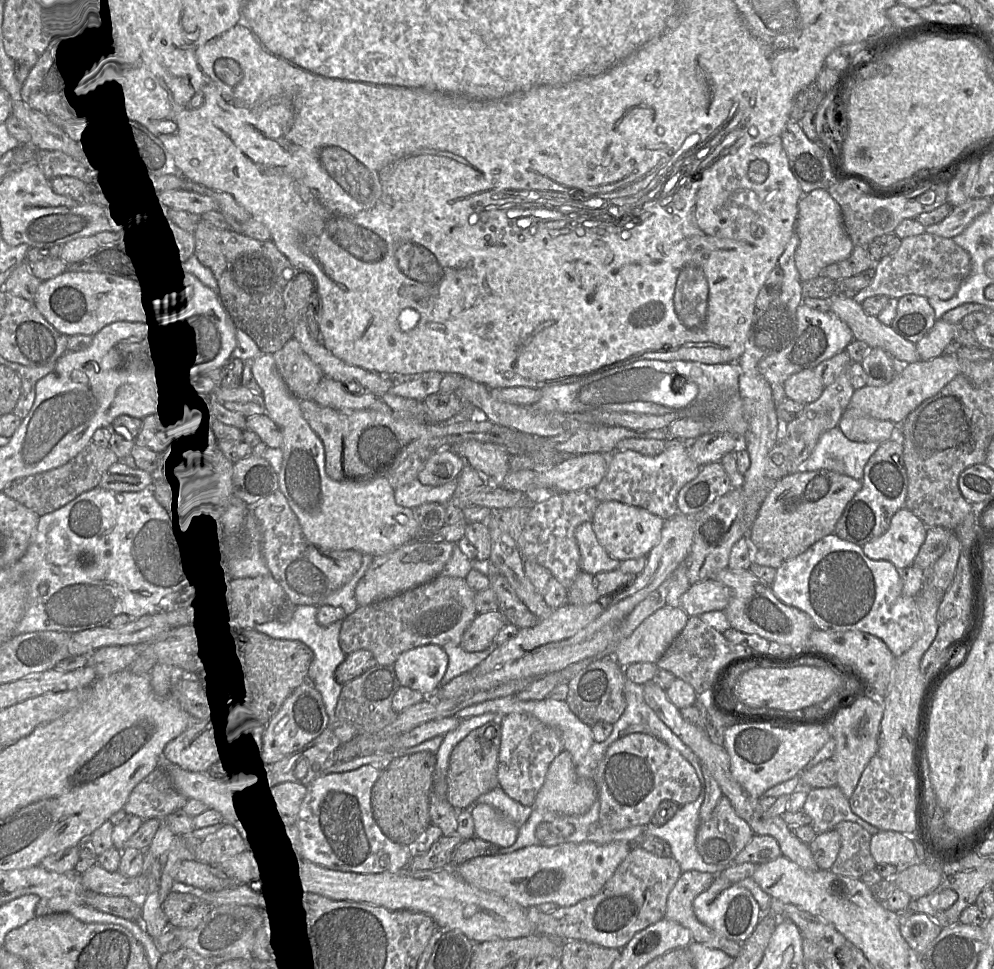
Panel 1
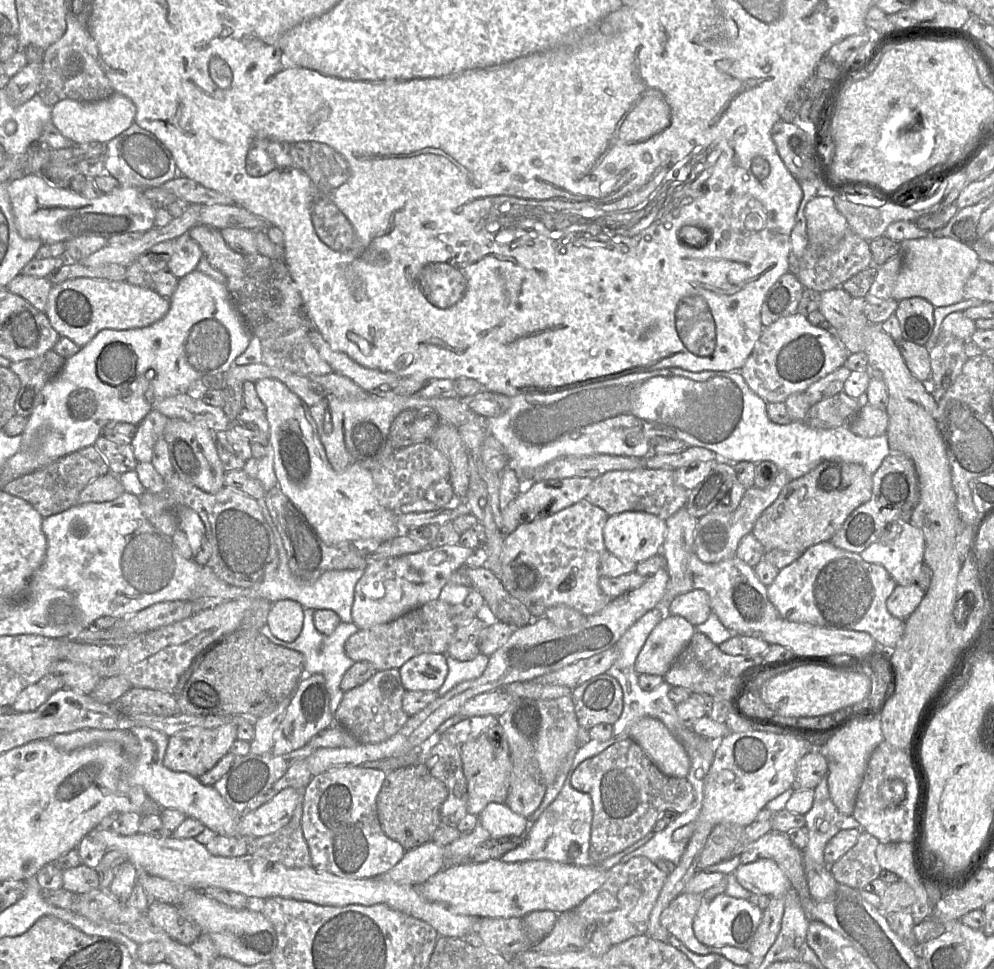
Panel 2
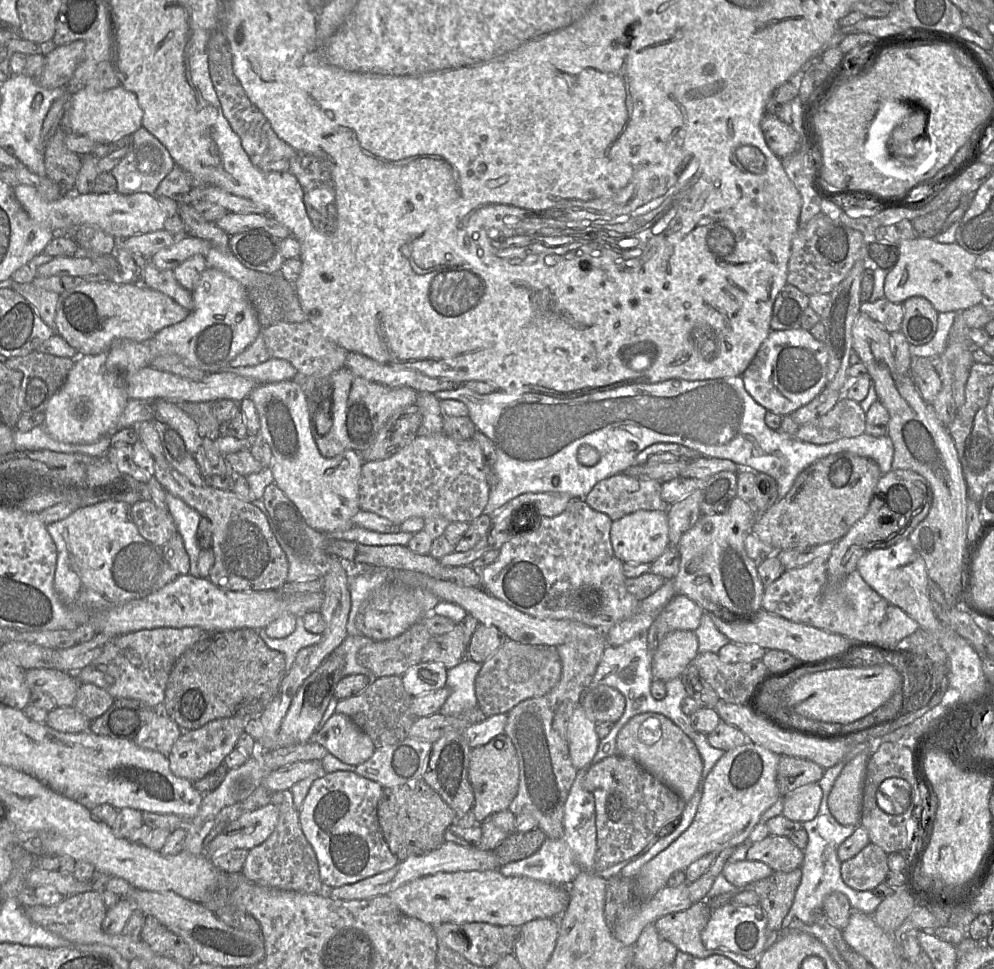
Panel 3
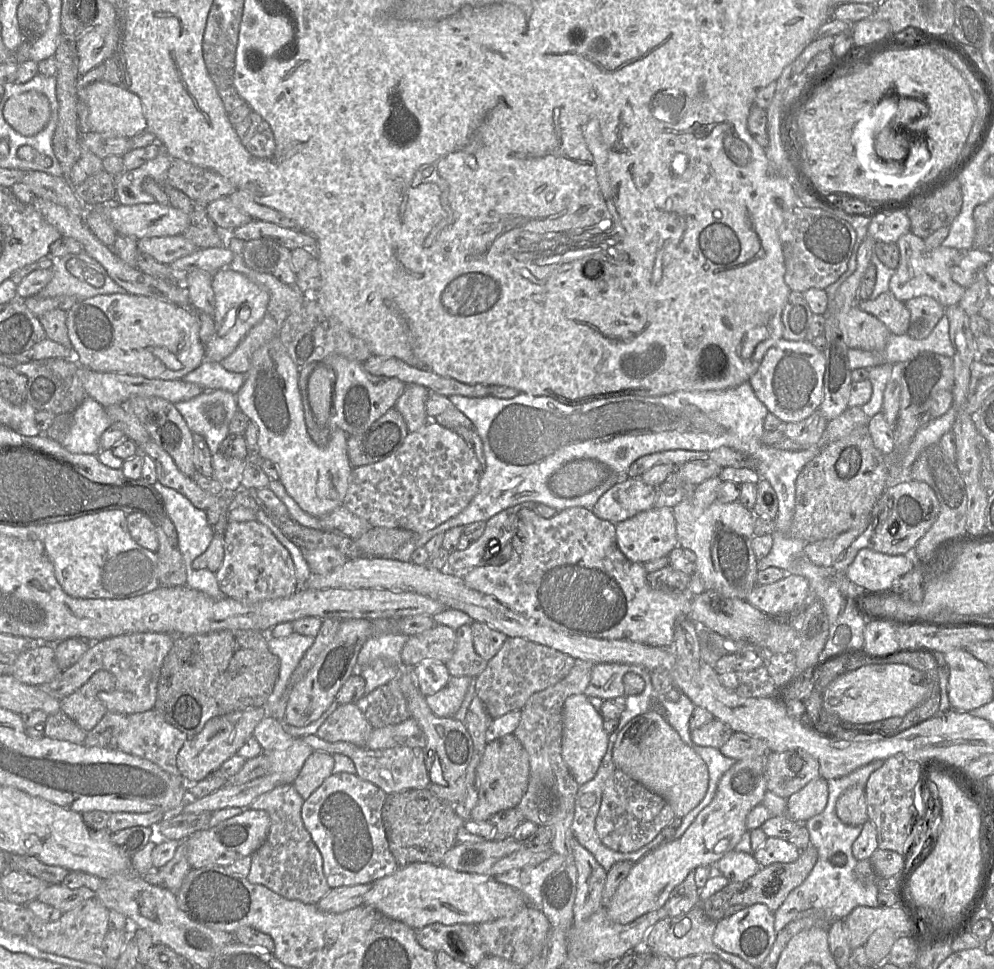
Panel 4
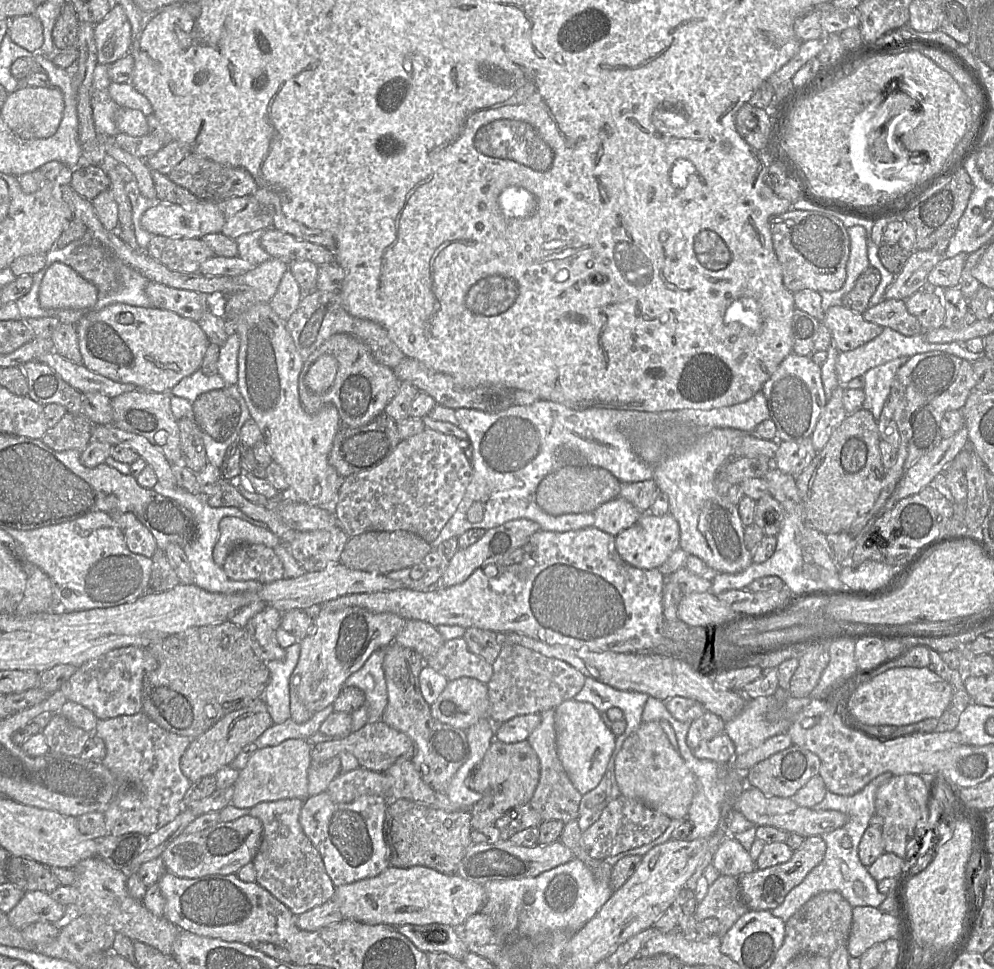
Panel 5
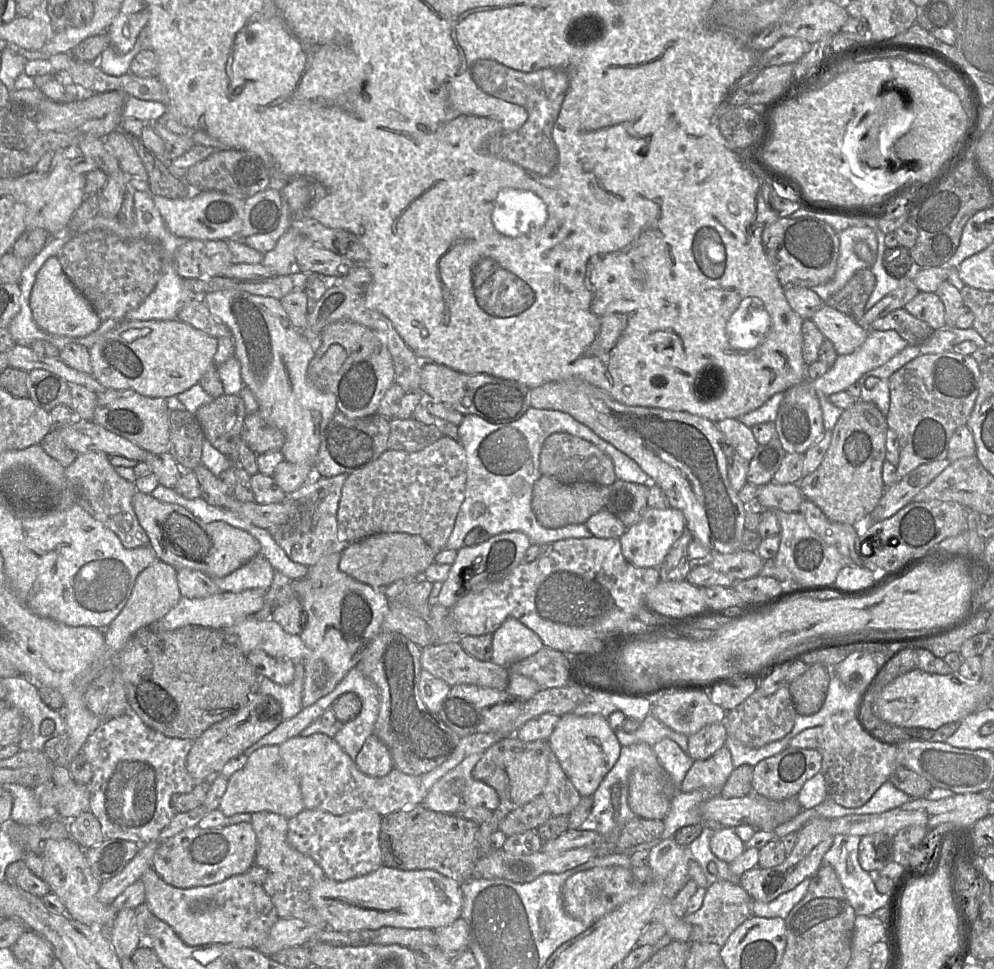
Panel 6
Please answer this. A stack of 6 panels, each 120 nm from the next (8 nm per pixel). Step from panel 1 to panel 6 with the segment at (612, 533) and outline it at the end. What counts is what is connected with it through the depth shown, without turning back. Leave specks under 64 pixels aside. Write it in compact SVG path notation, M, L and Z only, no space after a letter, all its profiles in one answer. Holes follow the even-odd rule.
M647 507L641 519L628 527L619 538L622 554L628 562L636 567L658 568L685 528L686 519L681 510L673 507L664 509Z

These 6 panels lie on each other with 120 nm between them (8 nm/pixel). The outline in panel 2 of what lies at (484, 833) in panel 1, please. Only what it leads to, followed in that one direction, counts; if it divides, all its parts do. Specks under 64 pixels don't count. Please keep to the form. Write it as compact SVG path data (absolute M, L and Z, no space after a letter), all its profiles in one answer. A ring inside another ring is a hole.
M489 803L478 815L478 822L489 832L491 839L524 836L529 828L529 820L519 814L514 813L505 803Z

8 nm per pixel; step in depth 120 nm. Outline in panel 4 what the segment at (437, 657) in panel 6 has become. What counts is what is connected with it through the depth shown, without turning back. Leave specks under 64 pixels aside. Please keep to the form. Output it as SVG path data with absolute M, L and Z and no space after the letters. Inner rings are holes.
M471 624L456 630L456 645L452 657L445 663L451 677L476 678L487 666L486 660L476 654L471 633Z

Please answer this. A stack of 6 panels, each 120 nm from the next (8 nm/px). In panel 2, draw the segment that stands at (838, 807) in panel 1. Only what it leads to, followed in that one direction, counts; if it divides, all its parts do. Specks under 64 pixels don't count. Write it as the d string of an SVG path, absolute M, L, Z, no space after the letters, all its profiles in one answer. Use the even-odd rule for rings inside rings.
M828 771L814 788L814 792L813 806L804 815L809 832L808 843L802 850L804 872L815 866L825 865L825 846L839 831L861 828L852 815L841 814L832 802L828 790Z

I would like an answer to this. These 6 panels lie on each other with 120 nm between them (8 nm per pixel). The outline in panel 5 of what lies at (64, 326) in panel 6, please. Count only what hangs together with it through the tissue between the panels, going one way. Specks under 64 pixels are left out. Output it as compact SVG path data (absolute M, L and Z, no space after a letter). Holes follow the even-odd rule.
M55 262L46 270L39 289L39 302L42 308L54 311L91 311L97 301L97 288L68 265Z

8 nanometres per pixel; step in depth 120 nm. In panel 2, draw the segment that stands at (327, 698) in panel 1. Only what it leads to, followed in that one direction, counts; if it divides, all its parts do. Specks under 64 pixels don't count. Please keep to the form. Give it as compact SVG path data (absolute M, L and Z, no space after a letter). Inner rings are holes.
M311 608L303 609L303 627L299 636L292 642L285 642L276 638L272 634L268 625L263 626L259 630L261 634L263 634L274 644L300 652L304 656L304 675L322 674L324 676L326 688L329 694L330 710L334 714L344 695L344 692L340 688L343 675L355 663L346 655L345 643L347 639L359 629L353 622L341 622L332 634L322 634L314 625L314 612L315 610Z

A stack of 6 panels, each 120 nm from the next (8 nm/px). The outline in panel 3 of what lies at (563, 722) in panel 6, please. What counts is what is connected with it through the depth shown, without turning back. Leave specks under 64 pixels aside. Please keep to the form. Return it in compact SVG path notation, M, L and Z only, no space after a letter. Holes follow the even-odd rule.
M577 706L570 717L567 727L567 737L569 743L569 752L572 763L576 770L581 770L589 764L594 758L600 739L595 730L596 723L590 719L582 706Z

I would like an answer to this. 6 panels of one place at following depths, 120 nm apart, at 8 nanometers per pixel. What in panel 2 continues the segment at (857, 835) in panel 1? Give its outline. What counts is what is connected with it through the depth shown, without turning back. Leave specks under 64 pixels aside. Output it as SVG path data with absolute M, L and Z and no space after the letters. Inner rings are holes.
M860 831L855 845L830 866L830 872L837 883L857 890L879 878L881 867L875 851L879 844L871 834Z

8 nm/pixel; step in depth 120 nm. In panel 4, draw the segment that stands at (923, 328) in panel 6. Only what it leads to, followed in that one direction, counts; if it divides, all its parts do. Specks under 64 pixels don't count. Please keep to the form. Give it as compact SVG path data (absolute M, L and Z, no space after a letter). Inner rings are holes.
M890 292L881 294L873 301L859 301L857 305L860 310L881 321L892 335L901 336L907 333L910 313L905 303L896 299Z

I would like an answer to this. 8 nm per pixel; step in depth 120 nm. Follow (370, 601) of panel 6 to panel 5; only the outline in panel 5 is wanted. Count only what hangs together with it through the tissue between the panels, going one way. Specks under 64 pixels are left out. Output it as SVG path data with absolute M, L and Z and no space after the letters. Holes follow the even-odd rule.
M348 607L314 617L315 626L300 642L300 658L289 682L290 719L300 724L333 704L346 679L358 671L376 650L387 648L402 630L406 619L393 613L374 613Z

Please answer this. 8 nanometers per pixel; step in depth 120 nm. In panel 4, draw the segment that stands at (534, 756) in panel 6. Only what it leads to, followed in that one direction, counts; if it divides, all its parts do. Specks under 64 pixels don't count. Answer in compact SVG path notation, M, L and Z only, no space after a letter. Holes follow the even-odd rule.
M513 734L487 743L481 761L476 768L475 787L478 801L471 812L471 820L488 821L492 815L498 812L515 808L527 790L529 773L528 755Z

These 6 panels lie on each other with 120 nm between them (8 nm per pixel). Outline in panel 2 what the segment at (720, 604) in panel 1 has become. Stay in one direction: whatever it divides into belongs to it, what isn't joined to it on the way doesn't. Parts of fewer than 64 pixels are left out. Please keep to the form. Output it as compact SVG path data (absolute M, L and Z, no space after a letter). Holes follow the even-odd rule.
M702 589L677 596L668 607L668 613L685 618L694 627L704 623L712 612L709 595Z

